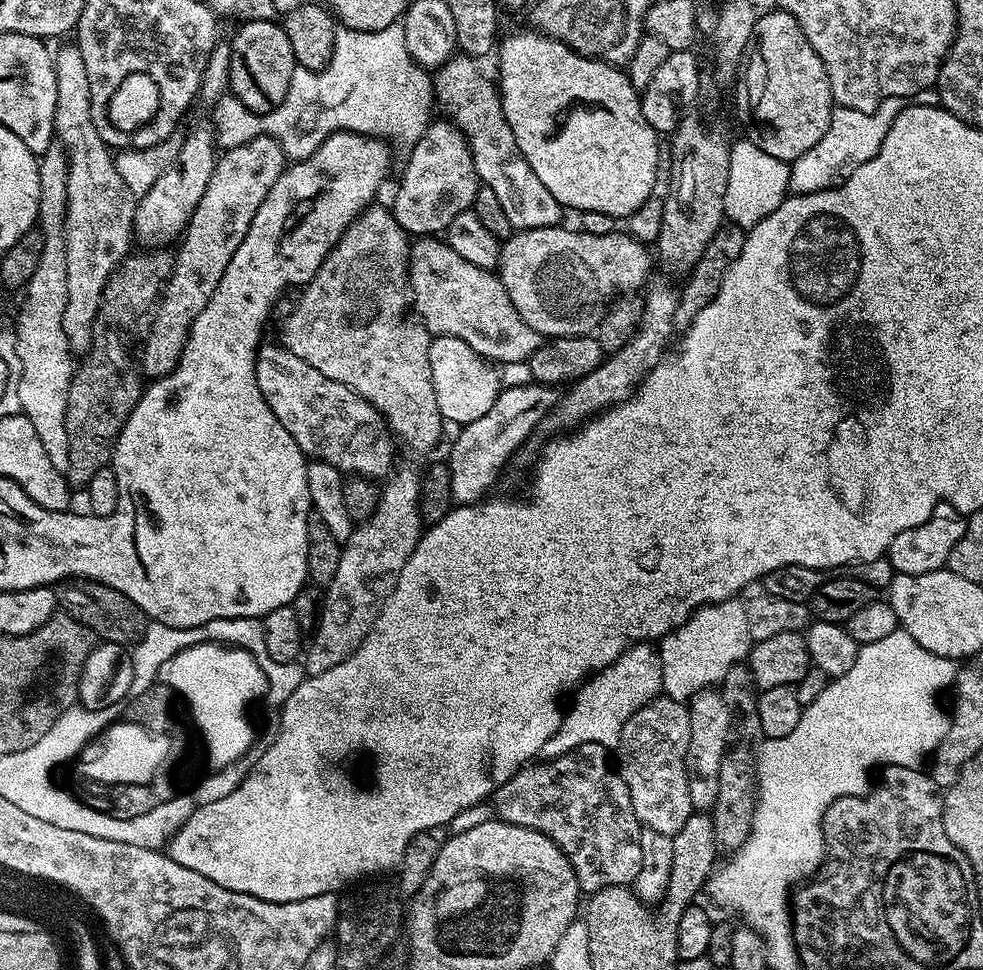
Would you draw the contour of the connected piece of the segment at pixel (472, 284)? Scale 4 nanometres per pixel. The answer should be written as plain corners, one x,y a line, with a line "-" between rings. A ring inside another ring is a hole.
420,238
411,245
408,276
413,299
420,306
419,317
433,337
462,338
470,350
497,365
523,365
540,348
542,338
514,310
499,275
466,262
443,239

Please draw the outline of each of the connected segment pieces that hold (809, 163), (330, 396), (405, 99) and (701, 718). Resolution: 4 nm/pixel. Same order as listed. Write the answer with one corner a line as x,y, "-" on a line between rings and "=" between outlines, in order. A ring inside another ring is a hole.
892,96
889,100
882,101
872,112
833,107
830,126
826,134
822,134
822,142
810,146
810,150
806,150
802,158
791,161
789,193
801,196
821,192
862,166
862,162
870,162
870,158
878,154
882,138
886,138
886,130
890,130
894,118
905,106
901,97
=
276,342
265,343
256,353
256,381
266,406
290,430
290,438
298,442
305,457
330,462
330,466
345,474
369,478
384,478
393,471
394,436
387,420
350,386
326,378
322,370
314,370
310,362
302,362
298,354
290,354
=
340,26
336,29
336,41
328,65
322,70
298,66
294,70
294,78
290,78
290,90
286,90
286,98
273,112
251,112
242,106
237,96
231,94
221,96
213,108
216,109
212,112
210,124
217,145
224,150
242,146
242,142
250,142
259,136
273,136
282,146
285,157
295,162
314,154
314,150
318,150
318,146
322,146
322,142
326,142
326,138
335,132
360,132
364,136
383,138
397,149
407,149
416,144
422,134
426,134
434,119
432,76
412,61
412,55
406,48
406,38
399,27
386,28
383,32
359,32
=
709,690
693,696
688,704
690,718
690,746
686,750
688,767
688,793
693,809
708,810
716,803
720,789
720,767
724,751
728,745
730,730
730,710
726,710
723,695
719,691

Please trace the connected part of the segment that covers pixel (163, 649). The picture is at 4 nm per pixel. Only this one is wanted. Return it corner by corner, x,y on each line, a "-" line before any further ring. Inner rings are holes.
226,618
225,620
211,620
197,628
171,628
165,624
152,622
149,623
146,634
142,637
139,644
135,645
134,651
131,653
132,665
134,666
132,690
142,692
148,686
148,682
152,680
152,676
154,676
156,668
160,666
160,662
166,660
174,650
178,650
178,648
182,648
186,644
194,644
194,642
206,642
206,638
238,640
240,644
254,644
254,646
248,648
248,652
256,652
254,656
260,658
264,670
268,670
272,674
274,690
272,690
270,702
274,702
279,708
283,708
286,698
290,698
290,694
294,694
294,690
298,690
298,686
306,679
306,669
303,663
279,664
274,662
274,658
270,658
270,654
266,650
266,642
264,641
264,629
259,619

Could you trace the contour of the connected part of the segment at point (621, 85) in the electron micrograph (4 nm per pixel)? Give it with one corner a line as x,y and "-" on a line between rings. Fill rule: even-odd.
539,31
520,32
499,41
500,80
498,91
506,122
514,130
518,150
530,170
538,174
542,186
558,198
561,206
568,204
577,213
601,212
627,218
654,190
660,156
661,137
642,114
641,93
631,84
627,71
605,60
579,56
574,49

